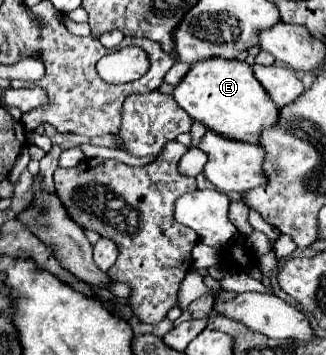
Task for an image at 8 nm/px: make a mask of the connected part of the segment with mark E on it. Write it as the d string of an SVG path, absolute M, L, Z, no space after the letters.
M216 57L194 63L188 75L176 85L174 99L194 121L206 125L206 129L212 129L232 141L252 145L258 145L262 131L276 125L278 119L278 107L272 105L268 93L264 93L264 87L256 81L252 67L234 59Z

